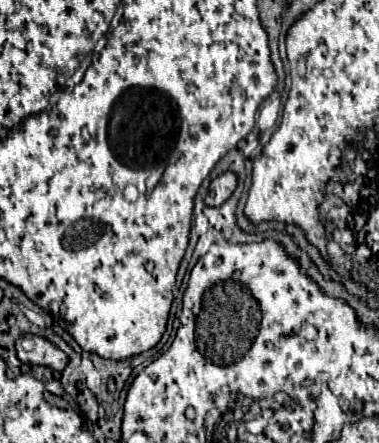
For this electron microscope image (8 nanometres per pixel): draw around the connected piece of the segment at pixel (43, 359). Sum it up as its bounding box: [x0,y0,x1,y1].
[16,336,68,372]

